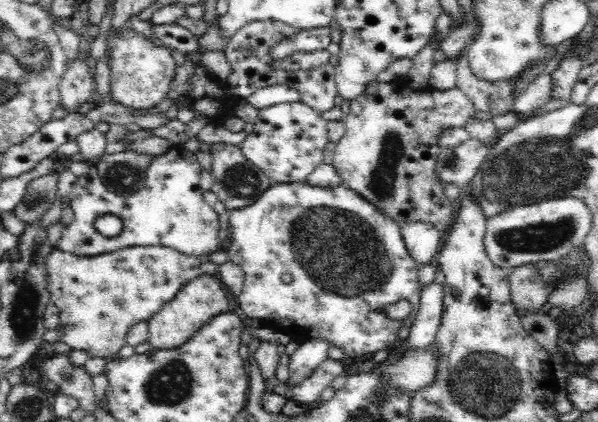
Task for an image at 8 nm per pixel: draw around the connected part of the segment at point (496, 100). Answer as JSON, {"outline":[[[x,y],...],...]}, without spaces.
{"outline":[[[466,47],[458,51],[456,57],[456,85],[470,99],[477,111],[504,115],[513,111],[512,89],[516,80],[509,82],[490,83],[474,77],[466,54]]]}

